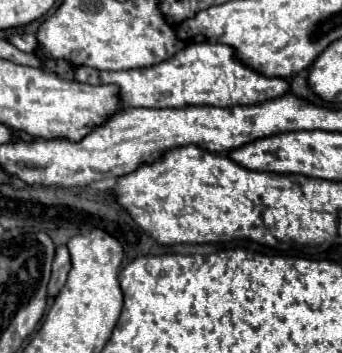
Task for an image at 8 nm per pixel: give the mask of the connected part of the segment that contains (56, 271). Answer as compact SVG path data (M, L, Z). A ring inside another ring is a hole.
M57 251L55 261L53 261L53 275L51 275L51 281L49 281L49 297L55 297L61 291L61 287L67 281L69 271L71 271L69 251Z

